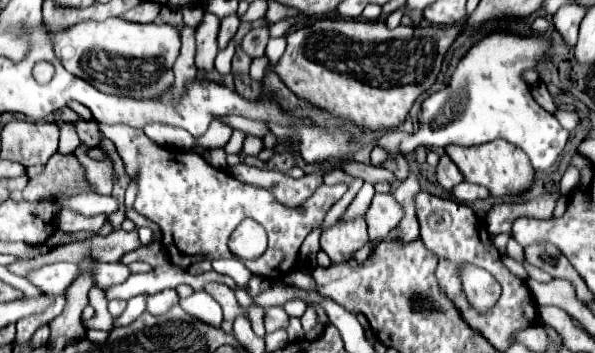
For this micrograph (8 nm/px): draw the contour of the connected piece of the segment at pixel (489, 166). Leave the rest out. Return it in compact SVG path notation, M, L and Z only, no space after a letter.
M495 140L495 142L481 144L481 146L471 146L471 148L449 144L449 146L445 146L445 154L455 162L455 166L459 168L459 172L465 176L467 182L485 186L489 190L489 194L495 198L501 198L505 194L517 196L523 190L527 190L535 178L535 172L531 168L525 152L521 152L519 148L515 148L503 140Z

